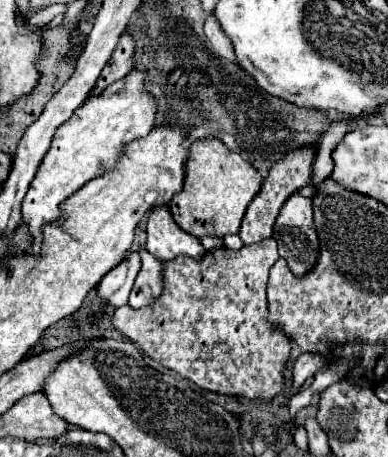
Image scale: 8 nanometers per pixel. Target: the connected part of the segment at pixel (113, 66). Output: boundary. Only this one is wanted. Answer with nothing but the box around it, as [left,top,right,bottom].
[93,33,135,93]

